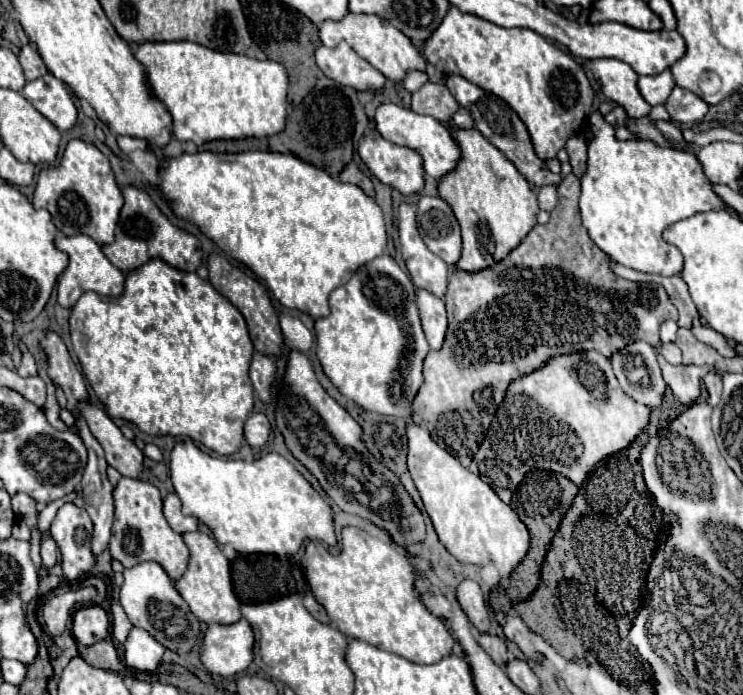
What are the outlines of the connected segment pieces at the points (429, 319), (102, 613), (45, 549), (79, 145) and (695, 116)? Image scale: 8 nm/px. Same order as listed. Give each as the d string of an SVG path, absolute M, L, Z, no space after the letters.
M417 291L417 307L421 313L423 331L427 335L431 349L441 349L447 333L447 313L443 299L431 295L429 291Z
M99 605L83 607L73 617L73 637L79 645L93 645L109 637L109 613Z
M45 537L41 541L41 563L43 563L43 569L47 571L51 571L57 563L57 543L51 537Z
M71 139L61 161L53 167L41 169L33 193L33 205L35 209L47 209L61 233L83 233L95 239L99 245L107 245L111 239L115 239L113 231L123 207L123 195L109 167L109 159L95 145L81 139Z
M675 87L669 95L669 99L665 101L665 109L673 121L695 123L695 121L701 121L705 117L709 105L703 99L699 99L695 93L681 89L681 87Z

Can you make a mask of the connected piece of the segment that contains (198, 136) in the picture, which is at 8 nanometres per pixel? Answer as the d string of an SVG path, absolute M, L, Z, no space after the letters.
M193 41L143 43L135 57L145 65L153 93L171 113L173 135L179 141L203 145L215 139L269 137L285 129L289 79L277 61L219 53Z

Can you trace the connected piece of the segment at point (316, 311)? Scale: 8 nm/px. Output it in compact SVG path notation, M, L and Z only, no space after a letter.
M247 151L247 153L195 153L195 155L187 155L183 153L181 157L169 159L167 167L159 171L161 175L161 193L163 197L171 203L173 211L177 217L183 217L191 223L195 223L211 241L215 241L229 257L241 261L243 265L247 265L261 281L267 283L269 291L273 293L273 297L289 307L289 309L299 309L311 317L327 317L329 315L329 293L341 285L345 285L355 271L359 271L359 267L371 263L375 257L381 257L385 253L387 247L387 231L385 231L385 221L383 221L383 213L381 207L375 203L375 199L367 197L359 187L351 185L351 183L341 183L333 177L329 177L325 171L319 171L317 167L311 167L309 163L303 163L301 159L297 159L295 155L283 155L283 153L265 153L265 151Z

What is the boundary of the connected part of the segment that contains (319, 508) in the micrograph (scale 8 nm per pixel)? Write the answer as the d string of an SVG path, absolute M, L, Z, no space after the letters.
M191 439L177 441L171 451L169 475L183 503L185 515L195 515L201 523L205 523L215 535L217 543L231 545L235 551L247 553L273 553L273 555L293 555L301 549L301 545L309 539L323 541L327 545L337 545L335 529L333 529L333 513L331 507L323 501L323 497L305 481L305 477L277 453L267 453L261 459L251 463L241 459L227 457L211 457L201 451Z

